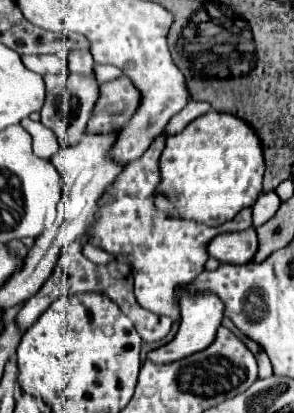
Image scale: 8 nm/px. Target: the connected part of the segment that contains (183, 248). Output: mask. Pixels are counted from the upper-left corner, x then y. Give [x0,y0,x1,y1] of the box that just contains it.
[87,194,253,320]

